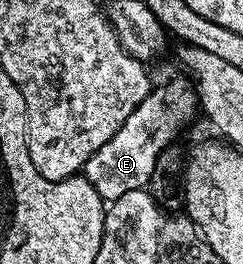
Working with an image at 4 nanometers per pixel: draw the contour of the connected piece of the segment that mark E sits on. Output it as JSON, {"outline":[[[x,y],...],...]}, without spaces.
{"outline":[[[186,77],[183,78],[171,78],[164,86],[156,85],[152,88],[145,100],[141,100],[137,108],[133,108],[129,120],[125,120],[125,124],[117,128],[113,140],[101,144],[101,148],[97,148],[93,156],[89,156],[82,173],[89,184],[97,188],[104,203],[115,202],[125,196],[125,192],[144,189],[153,174],[157,156],[160,156],[166,146],[176,141],[179,129],[197,114],[196,89]]]}

